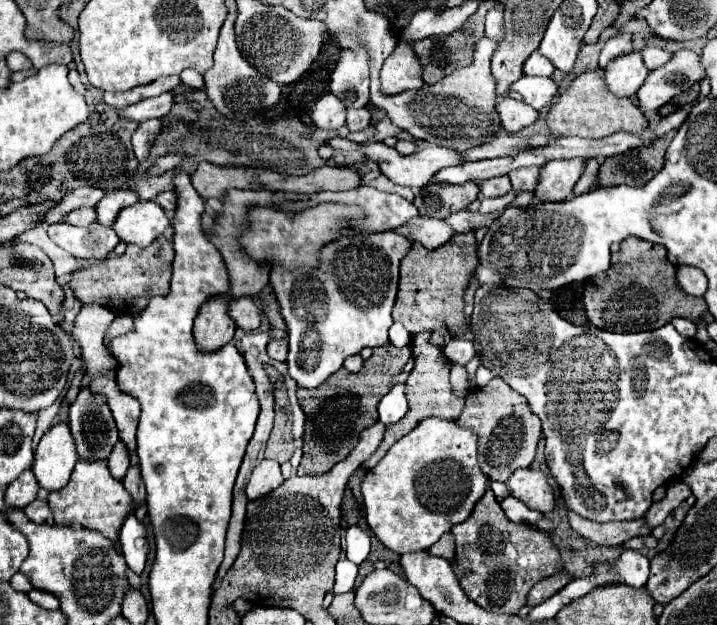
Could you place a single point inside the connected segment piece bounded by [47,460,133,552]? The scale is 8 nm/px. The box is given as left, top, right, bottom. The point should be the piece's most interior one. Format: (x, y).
(93, 499)

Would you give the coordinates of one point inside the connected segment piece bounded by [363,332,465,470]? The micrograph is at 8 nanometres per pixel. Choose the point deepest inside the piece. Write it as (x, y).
(428, 390)

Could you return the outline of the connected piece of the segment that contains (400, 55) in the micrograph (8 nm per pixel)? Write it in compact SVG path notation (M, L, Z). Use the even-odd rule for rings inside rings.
M399 42L383 64L381 90L385 94L399 94L405 90L419 90L423 84L421 62L411 42Z

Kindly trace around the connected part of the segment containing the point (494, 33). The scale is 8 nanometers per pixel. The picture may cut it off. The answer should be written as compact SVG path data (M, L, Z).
M499 4L497 8L489 10L487 12L487 20L485 20L485 36L495 40L495 42L501 42L503 40L503 6Z

